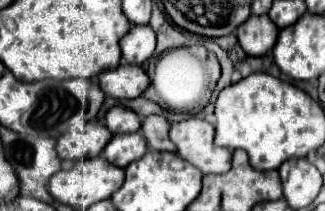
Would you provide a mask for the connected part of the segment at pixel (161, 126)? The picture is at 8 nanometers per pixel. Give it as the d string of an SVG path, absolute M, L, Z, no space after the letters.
M148 116L148 118L144 118L142 128L140 128L150 150L176 152L174 144L168 138L168 130L170 130L170 122L164 116Z

